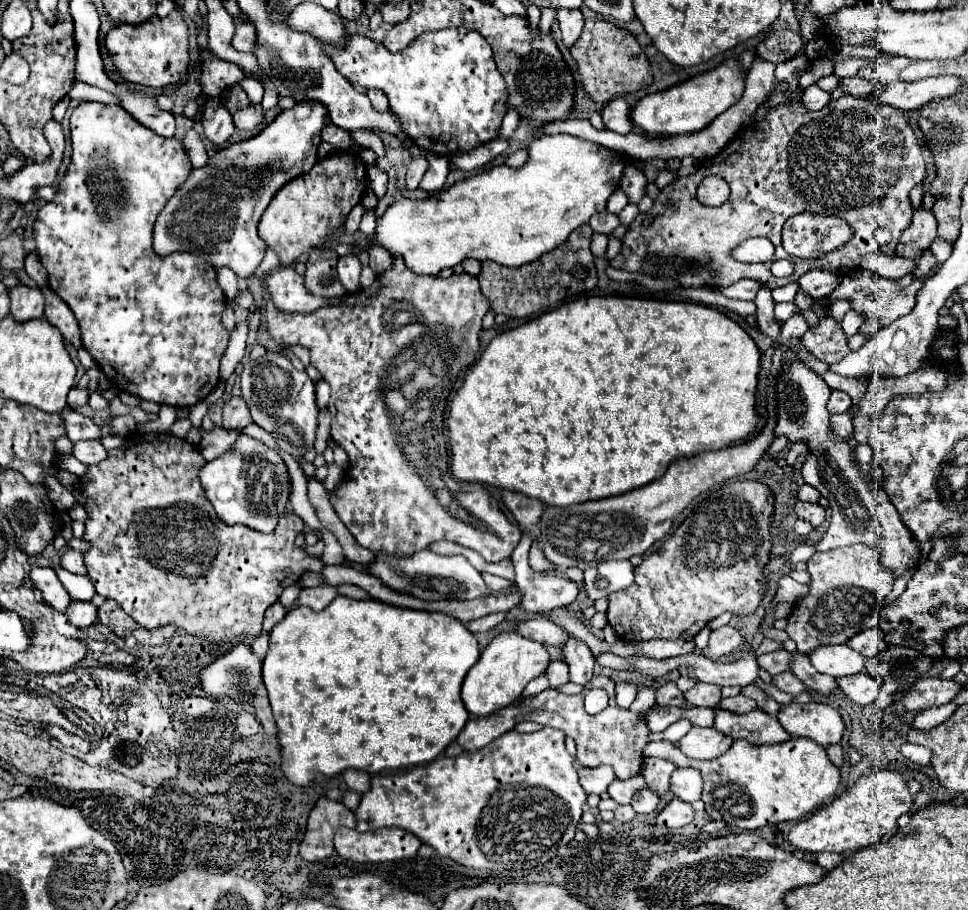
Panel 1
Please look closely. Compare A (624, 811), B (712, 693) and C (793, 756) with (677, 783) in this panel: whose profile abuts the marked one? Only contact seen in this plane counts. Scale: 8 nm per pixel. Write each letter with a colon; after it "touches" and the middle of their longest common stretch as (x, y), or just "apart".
A: apart
B: apart
C: touches (700, 775)

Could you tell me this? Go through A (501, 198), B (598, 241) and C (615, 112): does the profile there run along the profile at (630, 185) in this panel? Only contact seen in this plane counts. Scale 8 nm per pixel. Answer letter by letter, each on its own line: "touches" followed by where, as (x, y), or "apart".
A: touches (623, 169)
B: apart
C: apart

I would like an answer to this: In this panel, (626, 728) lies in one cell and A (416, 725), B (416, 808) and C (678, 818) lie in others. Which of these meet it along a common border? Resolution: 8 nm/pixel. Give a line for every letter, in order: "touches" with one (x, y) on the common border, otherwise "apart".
A: touches (463, 728)
B: touches (489, 742)
C: apart

